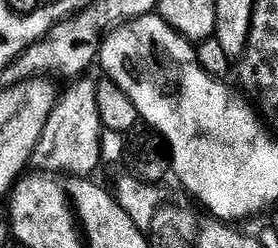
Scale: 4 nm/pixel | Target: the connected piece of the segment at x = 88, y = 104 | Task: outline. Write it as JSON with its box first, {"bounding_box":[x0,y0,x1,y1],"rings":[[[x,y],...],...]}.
{"bounding_box":[32,76,103,176],"rings":[[[83,76],[70,86],[66,91],[61,91],[60,97],[55,101],[52,112],[44,124],[44,132],[38,141],[38,147],[34,150],[32,159],[35,167],[46,169],[50,172],[63,170],[66,174],[82,174],[78,176],[90,176],[94,169],[99,168],[101,163],[101,134],[103,132],[100,112],[96,108],[96,90],[98,82],[90,79],[90,76]]]}

